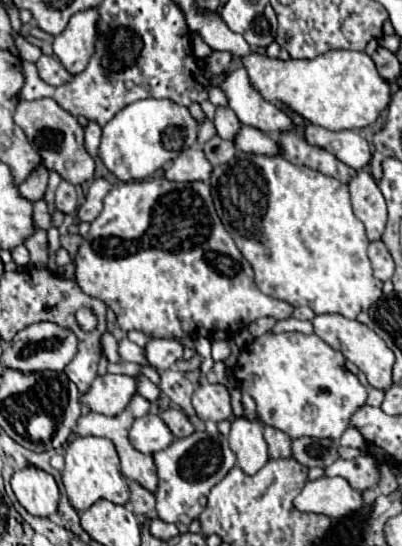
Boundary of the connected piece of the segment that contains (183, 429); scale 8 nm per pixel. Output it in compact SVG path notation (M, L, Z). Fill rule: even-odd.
M169 408L161 414L163 422L169 426L169 430L175 434L175 438L185 438L189 434L195 432L193 424L189 422L189 418L181 412L181 410L175 410L175 408Z

